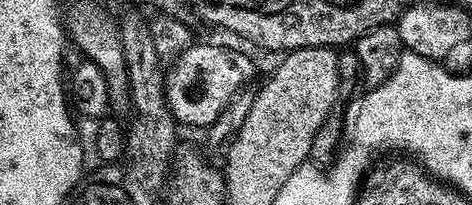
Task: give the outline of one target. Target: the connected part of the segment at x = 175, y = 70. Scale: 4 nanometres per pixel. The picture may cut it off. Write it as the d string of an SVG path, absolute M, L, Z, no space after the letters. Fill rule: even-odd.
M191 46L188 50L184 49L178 57L170 64L171 71L168 69L165 74L165 85L167 88L167 106L171 109L171 115L176 114L216 114L220 116L230 101L236 98L244 88L247 77L251 73L256 73L257 66L252 63L239 50L226 50L223 46Z

